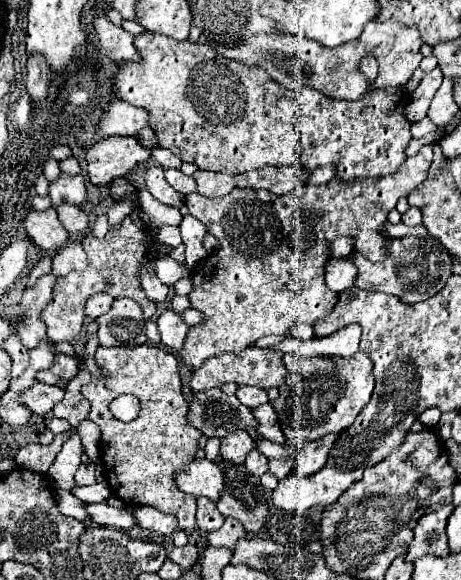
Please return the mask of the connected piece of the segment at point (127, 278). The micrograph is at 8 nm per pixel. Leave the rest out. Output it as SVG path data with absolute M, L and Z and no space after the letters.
M125 217L123 225L109 229L109 233L103 239L97 239L93 235L85 235L81 239L87 254L87 267L83 271L71 271L67 277L59 277L57 283L53 285L53 297L41 313L43 323L47 325L47 337L51 341L71 341L79 335L83 327L83 305L95 293L106 292L113 298L135 299L141 305L145 319L151 319L155 315L157 305L143 293L139 279L135 275L145 257L143 237L145 237L145 231L139 229L131 221L131 217Z

